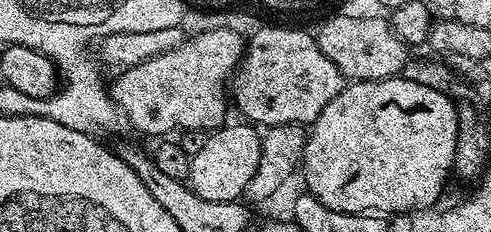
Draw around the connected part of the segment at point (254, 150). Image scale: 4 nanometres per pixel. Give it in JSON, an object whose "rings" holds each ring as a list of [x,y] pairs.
{"rings":[[[228,122],[209,131],[202,150],[192,156],[187,183],[206,202],[239,201],[250,178],[254,178],[254,170],[258,170],[258,158],[262,158],[261,133],[251,123],[239,123]]]}

